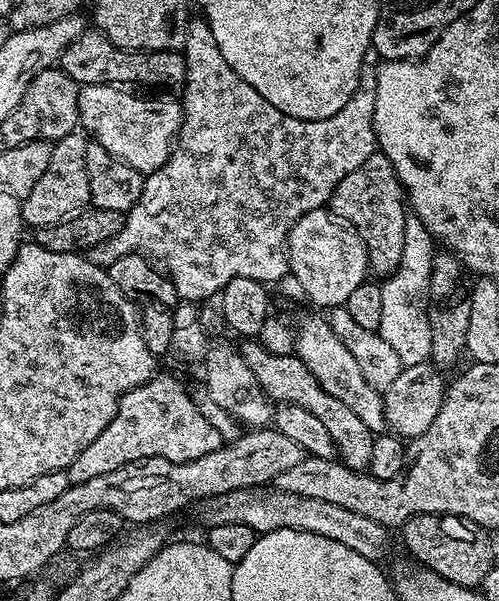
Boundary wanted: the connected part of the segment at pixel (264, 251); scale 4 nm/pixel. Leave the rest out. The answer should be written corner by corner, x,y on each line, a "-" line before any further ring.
188,21
181,51
187,82
181,91
183,123
171,154
161,168
144,177
141,200
127,211
121,232
85,254
87,261
100,268
110,268
126,254
144,255
165,267
184,303
211,300
214,294
216,297
225,289
229,280
248,278
272,284
283,277
286,279
289,274
287,237
293,224
297,224
305,212
324,209
339,181
349,176
353,168
361,168
377,150
373,112
381,59
374,48
365,52
359,86
353,96
349,96
349,104
345,104
337,116
306,122
285,116
285,112
273,108
257,88
245,84
245,80
229,68
229,60
221,56
221,48
217,48
207,21
198,21

